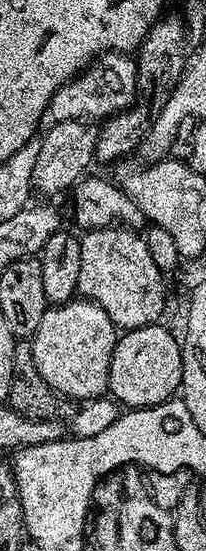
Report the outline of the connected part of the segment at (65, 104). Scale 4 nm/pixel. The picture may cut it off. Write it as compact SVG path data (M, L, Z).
M104 51L90 66L79 71L52 97L48 115L54 123L80 119L105 121L111 115L134 106L139 98L138 65L129 54L121 51Z

